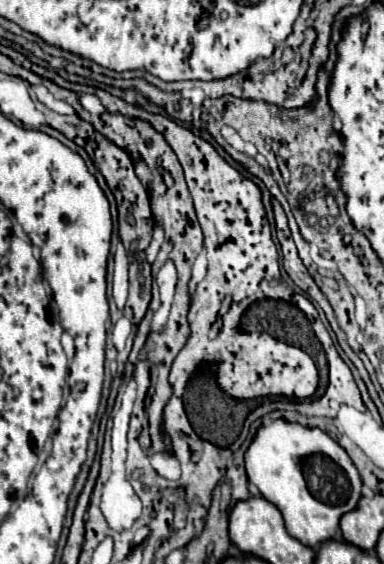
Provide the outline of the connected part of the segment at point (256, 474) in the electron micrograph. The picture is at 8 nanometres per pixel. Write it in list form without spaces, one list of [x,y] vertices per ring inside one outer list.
[[[283,417],[271,421],[269,425],[261,425],[245,451],[245,469],[247,477],[255,487],[261,491],[261,495],[271,501],[283,515],[287,531],[299,539],[307,547],[317,547],[321,541],[339,537],[339,519],[343,513],[355,509],[359,497],[361,497],[361,477],[349,461],[349,455],[337,441],[327,435],[325,431],[317,427],[305,427],[295,421],[287,421]]]

